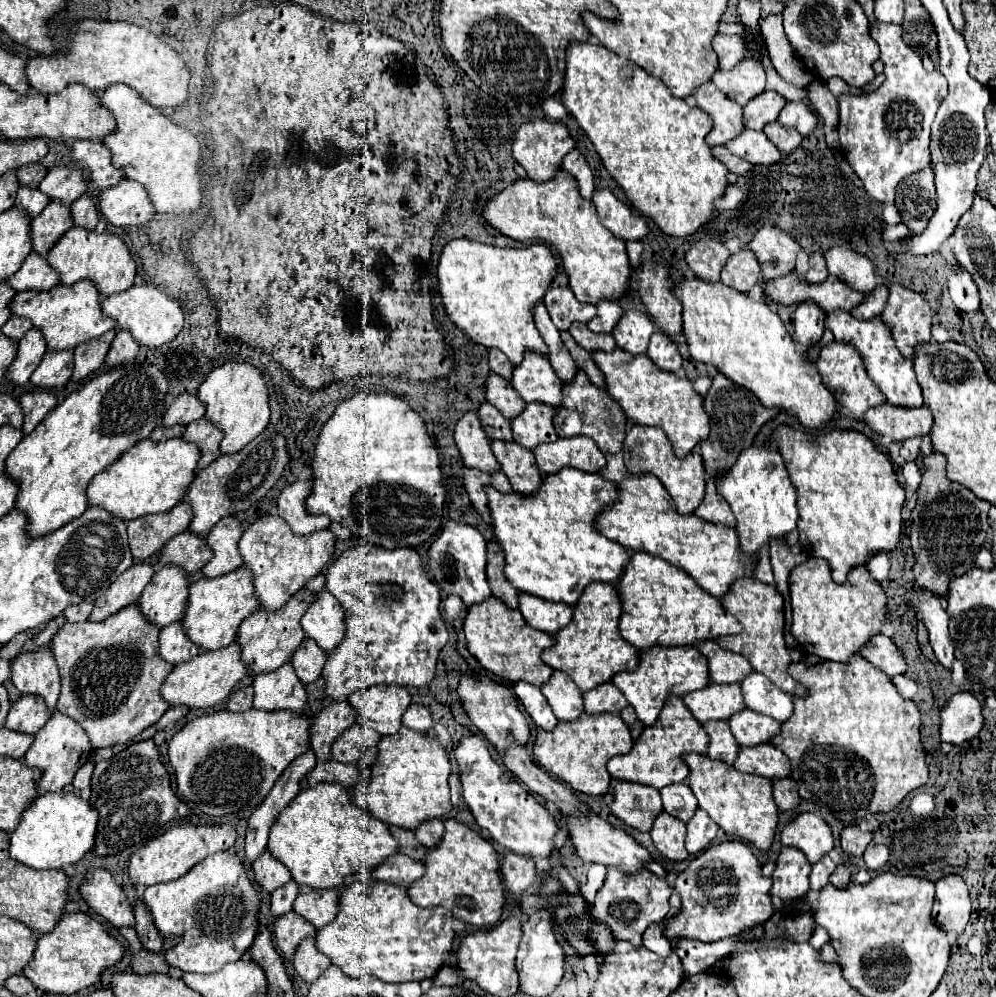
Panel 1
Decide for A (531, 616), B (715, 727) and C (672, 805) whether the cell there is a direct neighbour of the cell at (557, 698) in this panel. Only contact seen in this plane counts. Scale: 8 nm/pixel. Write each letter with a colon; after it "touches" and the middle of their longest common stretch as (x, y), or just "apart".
A: apart
B: apart
C: apart

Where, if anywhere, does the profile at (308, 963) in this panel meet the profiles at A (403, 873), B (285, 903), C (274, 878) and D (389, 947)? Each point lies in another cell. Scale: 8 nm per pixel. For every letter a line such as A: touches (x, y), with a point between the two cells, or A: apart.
A: apart
B: apart
C: apart
D: touches (321, 951)

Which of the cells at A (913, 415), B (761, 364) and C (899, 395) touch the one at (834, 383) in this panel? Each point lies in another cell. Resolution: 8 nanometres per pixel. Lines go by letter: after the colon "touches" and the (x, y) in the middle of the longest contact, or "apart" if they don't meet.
A: touches (873, 407)
B: touches (825, 385)
C: touches (864, 367)

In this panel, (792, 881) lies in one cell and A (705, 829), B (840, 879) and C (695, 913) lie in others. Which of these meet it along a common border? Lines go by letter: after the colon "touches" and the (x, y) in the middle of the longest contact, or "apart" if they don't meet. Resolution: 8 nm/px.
A: apart
B: apart
C: touches (770, 888)

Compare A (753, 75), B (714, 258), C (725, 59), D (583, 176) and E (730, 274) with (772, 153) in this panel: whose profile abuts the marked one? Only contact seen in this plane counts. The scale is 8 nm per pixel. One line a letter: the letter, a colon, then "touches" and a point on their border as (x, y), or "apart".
A: apart
B: apart
C: apart
D: apart
E: apart

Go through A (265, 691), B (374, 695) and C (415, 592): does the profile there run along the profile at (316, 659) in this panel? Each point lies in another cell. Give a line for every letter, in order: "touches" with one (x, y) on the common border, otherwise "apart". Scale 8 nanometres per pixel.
A: touches (296, 674)
B: apart
C: touches (323, 663)

